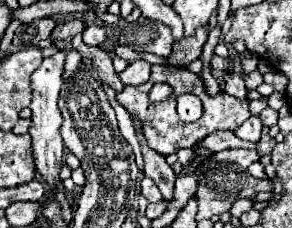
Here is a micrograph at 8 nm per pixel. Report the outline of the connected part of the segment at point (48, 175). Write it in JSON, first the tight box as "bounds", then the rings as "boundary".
{"bounds":[30,51,66,189],"boundary":[[[60,51],[54,57],[48,57],[42,61],[42,65],[38,67],[38,71],[32,75],[32,127],[30,127],[30,135],[32,135],[32,151],[34,151],[34,161],[36,161],[36,169],[42,175],[42,179],[54,189],[56,181],[58,181],[58,173],[60,173],[60,165],[62,165],[62,153],[64,153],[64,143],[60,137],[60,125],[62,125],[62,115],[58,109],[58,93],[62,87],[62,71],[64,71],[64,57],[66,53]]]}

